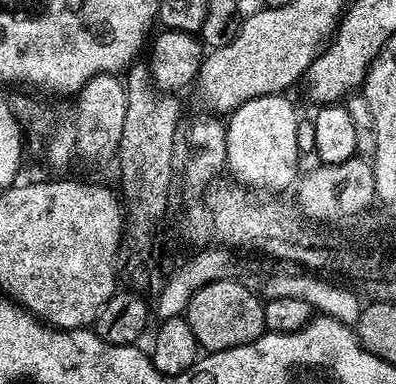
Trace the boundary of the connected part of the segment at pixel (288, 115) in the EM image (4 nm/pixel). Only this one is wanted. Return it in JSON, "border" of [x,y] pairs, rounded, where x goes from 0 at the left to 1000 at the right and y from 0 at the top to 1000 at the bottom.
{"border":[[[687,242],[684,247],[674,247],[672,253],[646,253],[644,258],[634,258],[624,268],[614,268],[604,281],[588,286],[586,294],[576,297],[573,305],[573,323],[568,326],[568,352],[563,359],[563,375],[568,375],[568,409],[563,398],[563,419],[566,427],[573,432],[576,448],[578,440],[588,448],[586,466],[601,484],[616,487],[621,495],[639,497],[639,492],[672,492],[672,505],[679,508],[699,508],[707,492],[720,492],[742,479],[753,469],[755,461],[755,438],[750,440],[750,417],[755,417],[755,401],[750,396],[750,375],[745,372],[745,331],[750,328],[755,313],[755,297],[740,286],[740,273],[735,266],[727,263],[727,250],[720,247],[702,247]]]}

